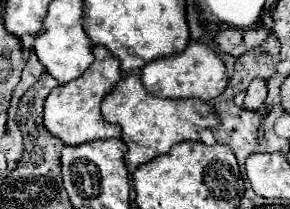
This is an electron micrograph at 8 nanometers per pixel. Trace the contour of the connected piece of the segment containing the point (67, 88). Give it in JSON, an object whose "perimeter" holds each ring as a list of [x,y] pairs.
{"perimeter":[[[94,46],[94,62],[92,66],[76,80],[68,82],[68,84],[60,84],[58,88],[52,90],[52,94],[46,98],[46,106],[44,106],[44,126],[58,136],[64,144],[70,146],[78,146],[84,142],[92,142],[92,140],[104,140],[104,138],[120,138],[120,126],[110,124],[102,118],[100,112],[100,104],[102,98],[106,94],[110,94],[110,90],[118,84],[118,80],[122,78],[122,70],[120,70],[120,62],[104,48],[104,46]]]}

